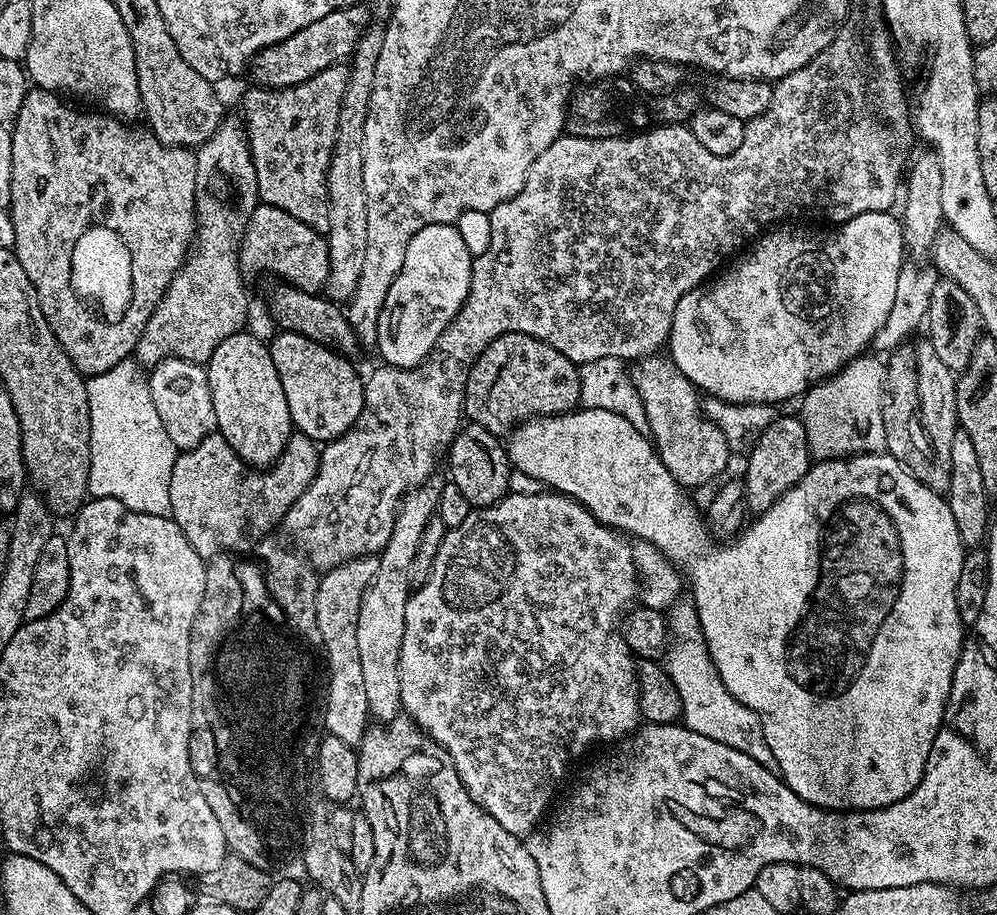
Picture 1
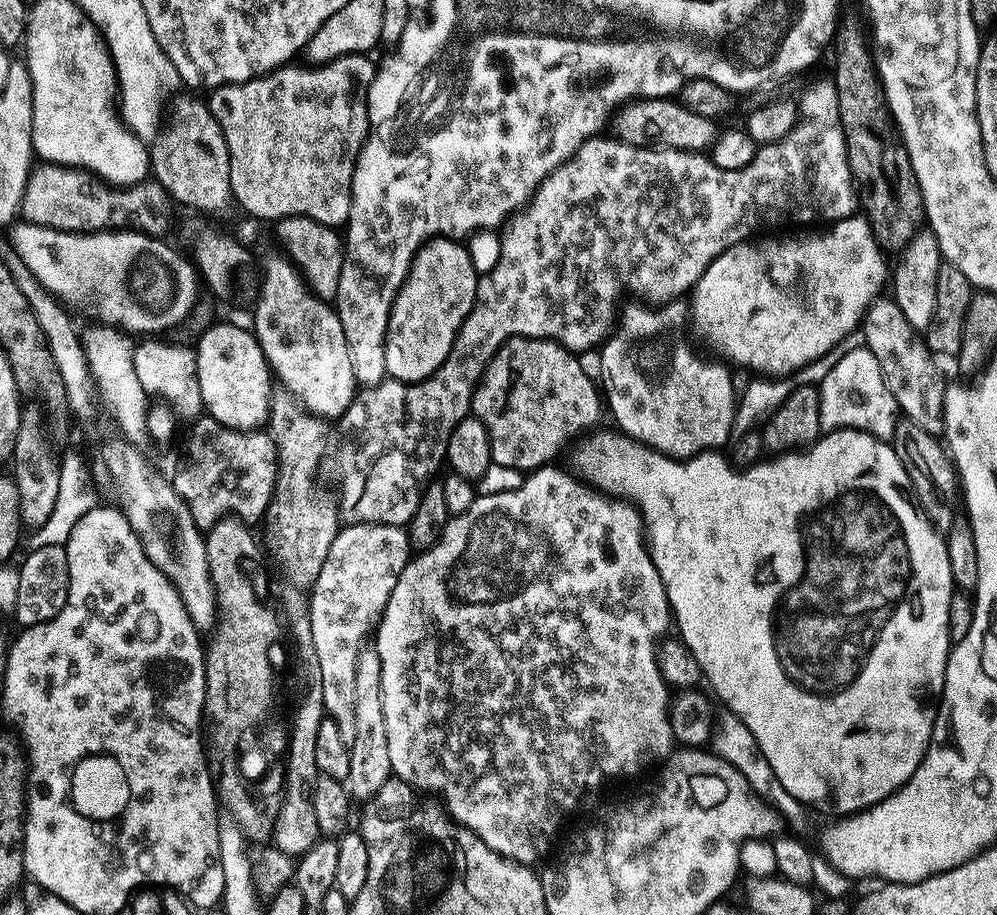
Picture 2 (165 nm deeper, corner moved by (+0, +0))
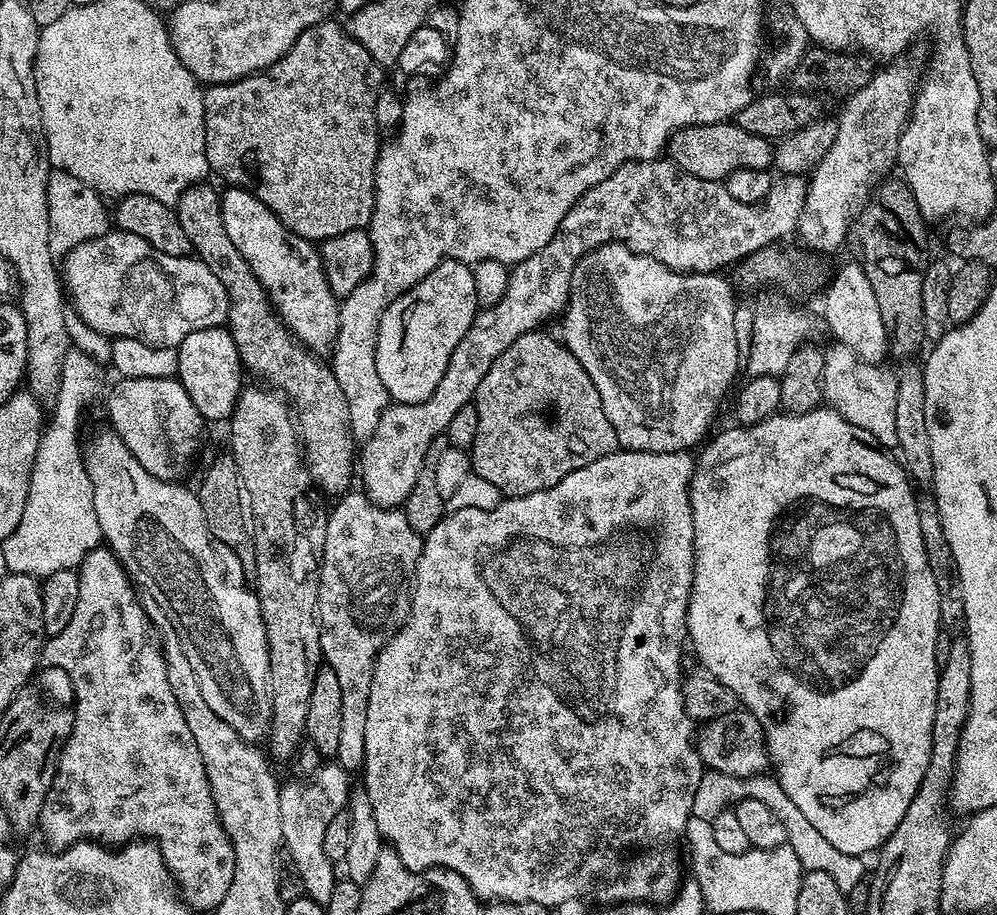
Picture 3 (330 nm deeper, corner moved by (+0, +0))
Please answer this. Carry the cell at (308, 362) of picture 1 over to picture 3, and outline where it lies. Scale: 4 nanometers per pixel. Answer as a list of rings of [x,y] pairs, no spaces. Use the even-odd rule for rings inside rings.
[[[225,187],[220,205],[230,242],[234,242],[242,258],[250,262],[250,270],[254,270],[258,282],[262,282],[280,321],[305,348],[317,354],[331,353],[338,334],[340,300],[326,282],[320,254],[313,241],[291,232],[255,194],[245,188]]]

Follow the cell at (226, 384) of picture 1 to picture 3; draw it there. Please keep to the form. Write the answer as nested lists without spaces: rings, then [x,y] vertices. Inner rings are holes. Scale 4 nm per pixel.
[[[227,327],[194,330],[194,334],[186,334],[186,338],[182,338],[182,342],[176,348],[176,353],[176,376],[186,394],[190,394],[190,402],[194,402],[198,414],[208,422],[227,421],[238,402],[242,387],[242,365],[238,346],[234,346],[234,338],[229,334]]]

